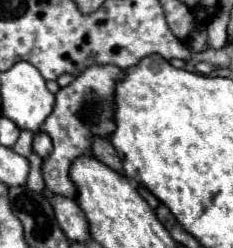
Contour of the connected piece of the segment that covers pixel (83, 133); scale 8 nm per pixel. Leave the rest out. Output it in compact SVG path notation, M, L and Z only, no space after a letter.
M91 65L73 83L55 93L55 109L43 123L53 139L53 153L43 161L43 179L53 195L75 199L77 189L69 179L71 163L77 157L93 157L93 137L111 137L115 131L115 87L125 71L117 65Z

